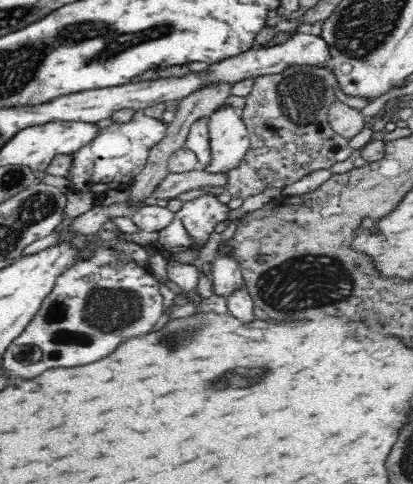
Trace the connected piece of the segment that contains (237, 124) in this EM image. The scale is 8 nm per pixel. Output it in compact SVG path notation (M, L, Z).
M220 105L208 119L211 162L206 171L227 173L239 165L249 149L248 129L240 110L230 105Z

